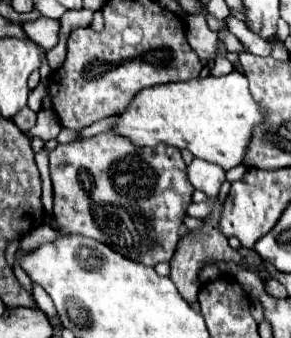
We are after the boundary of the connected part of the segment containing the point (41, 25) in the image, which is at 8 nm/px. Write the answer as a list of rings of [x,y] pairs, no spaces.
[[[39,17],[33,23],[23,23],[23,31],[27,33],[29,39],[39,43],[45,51],[55,47],[59,43],[59,31],[61,31],[61,21],[59,19],[47,19]]]

